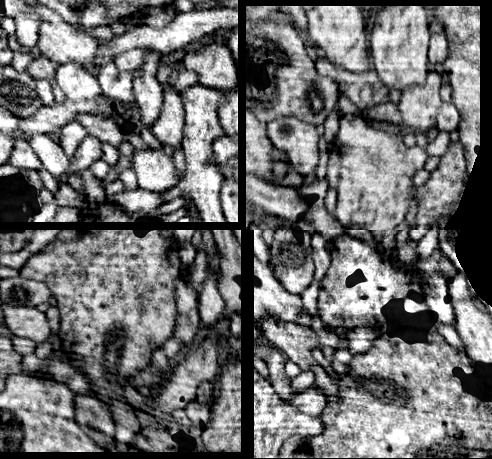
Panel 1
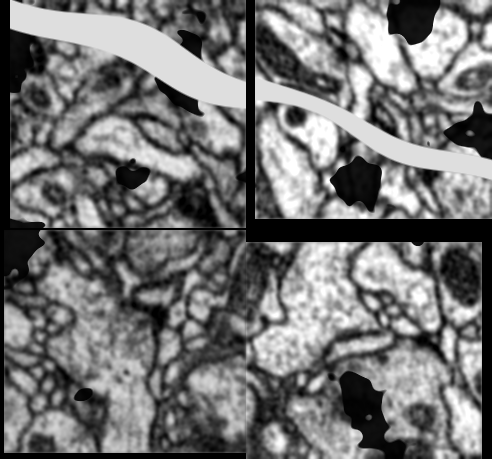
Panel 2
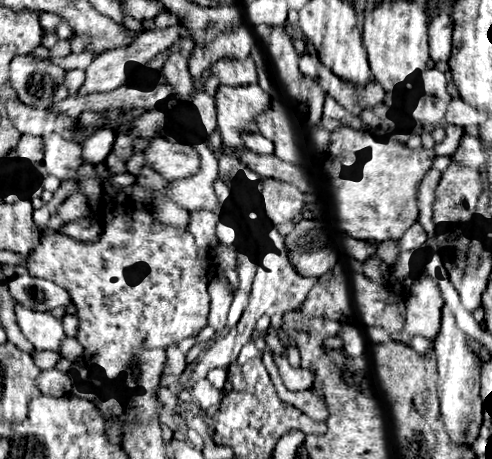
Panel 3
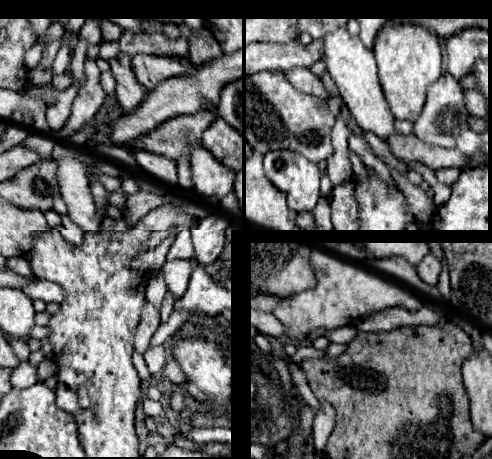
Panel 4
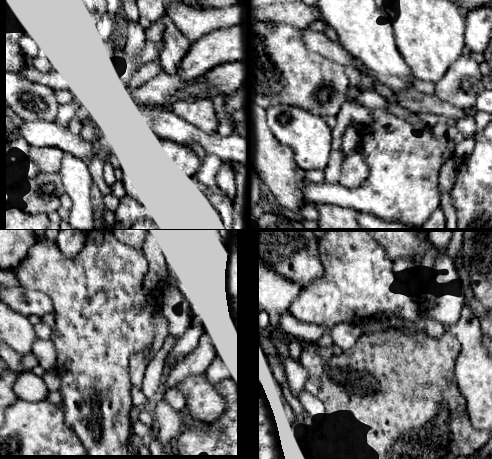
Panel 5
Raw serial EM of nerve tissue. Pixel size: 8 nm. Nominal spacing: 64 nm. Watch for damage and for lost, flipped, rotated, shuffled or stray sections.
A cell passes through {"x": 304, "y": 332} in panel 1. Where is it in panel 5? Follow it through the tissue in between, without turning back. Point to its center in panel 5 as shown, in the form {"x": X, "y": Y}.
{"x": 391, "y": 402}

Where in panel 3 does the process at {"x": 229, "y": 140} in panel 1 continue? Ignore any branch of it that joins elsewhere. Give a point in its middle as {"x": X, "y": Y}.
{"x": 259, "y": 145}

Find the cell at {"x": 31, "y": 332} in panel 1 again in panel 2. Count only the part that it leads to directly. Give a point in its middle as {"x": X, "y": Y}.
{"x": 12, "y": 325}

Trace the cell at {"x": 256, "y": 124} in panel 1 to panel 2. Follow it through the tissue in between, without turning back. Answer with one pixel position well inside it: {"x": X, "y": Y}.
{"x": 297, "y": 189}

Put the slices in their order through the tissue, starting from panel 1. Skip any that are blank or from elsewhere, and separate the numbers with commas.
1, 3, 5, 4, 2

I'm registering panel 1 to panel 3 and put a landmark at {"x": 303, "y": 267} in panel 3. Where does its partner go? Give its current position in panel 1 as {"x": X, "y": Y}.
{"x": 281, "y": 282}

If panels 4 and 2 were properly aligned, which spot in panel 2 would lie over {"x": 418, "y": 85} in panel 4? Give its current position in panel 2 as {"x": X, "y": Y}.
{"x": 444, "y": 56}

